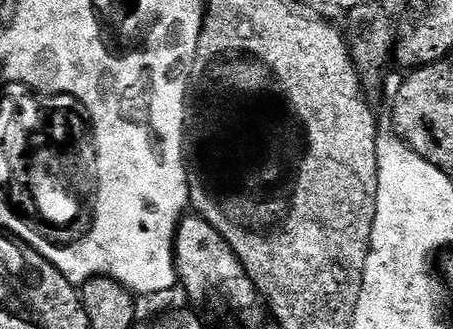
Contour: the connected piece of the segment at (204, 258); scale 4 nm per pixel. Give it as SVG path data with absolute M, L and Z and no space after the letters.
M187 215L178 223L174 239L174 263L180 286L195 303L211 301L217 297L221 304L237 313L251 310L259 292L243 269L237 254L227 245L225 238L205 219L198 215Z

